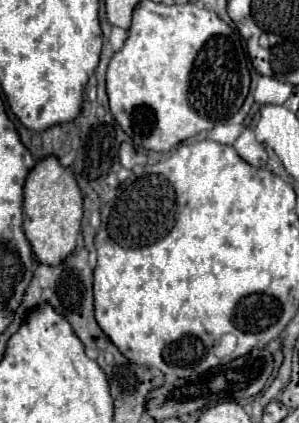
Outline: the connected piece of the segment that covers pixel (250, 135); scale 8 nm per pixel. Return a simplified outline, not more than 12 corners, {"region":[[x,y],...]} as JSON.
{"region":[[244,128],[234,150],[252,166],[268,162],[266,148]]}

